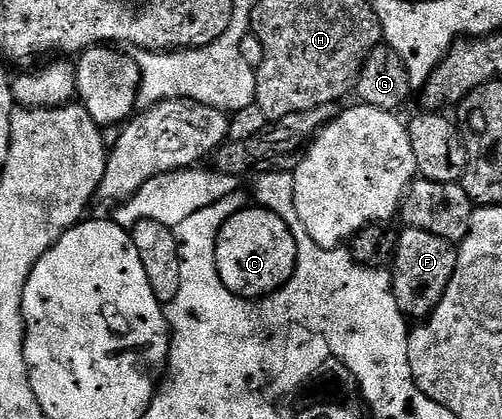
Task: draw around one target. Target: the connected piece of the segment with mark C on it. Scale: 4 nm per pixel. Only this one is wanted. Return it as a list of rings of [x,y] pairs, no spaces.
[[[248,207],[233,215],[220,228],[215,262],[221,283],[225,283],[229,291],[239,297],[258,299],[280,289],[293,275],[297,243],[281,215],[262,207]]]

